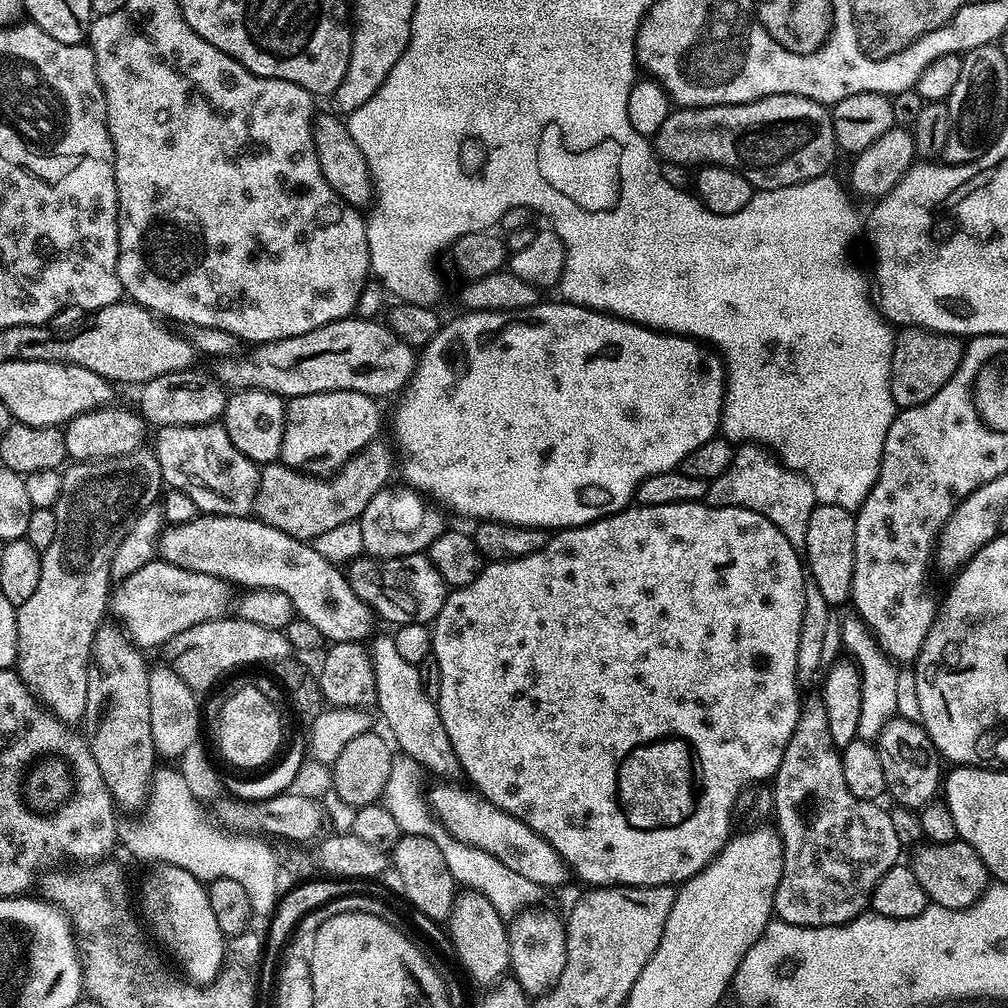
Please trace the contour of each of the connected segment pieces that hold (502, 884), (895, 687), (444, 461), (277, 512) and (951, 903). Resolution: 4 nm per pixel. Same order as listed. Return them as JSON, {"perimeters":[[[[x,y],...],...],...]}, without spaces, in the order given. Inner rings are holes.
{"perimeters":[[[[400,754],[393,759],[390,766],[390,778],[386,778],[382,803],[386,810],[390,810],[394,822],[398,822],[401,833],[430,838],[434,846],[442,850],[442,858],[446,858],[446,866],[450,866],[450,874],[457,885],[465,886],[490,898],[494,910],[498,910],[501,916],[510,918],[525,906],[531,905],[535,901],[532,899],[535,898],[536,892],[538,893],[538,886],[522,878],[522,874],[514,874],[510,866],[502,866],[502,862],[498,862],[494,854],[488,854],[486,850],[480,850],[451,836],[434,815],[429,801],[425,799],[426,792],[420,789],[420,776],[422,777],[420,765],[414,763],[408,756]]],[[[850,614],[839,621],[840,638],[843,649],[850,652],[860,670],[862,682],[862,714],[858,717],[858,737],[869,742],[879,737],[882,726],[888,719],[897,715],[896,703],[900,700],[900,676],[896,673],[897,665],[892,657],[881,648],[871,629],[864,624],[860,616]]],[[[537,302],[517,312],[464,310],[461,316],[456,316],[449,324],[447,321],[447,323],[441,326],[438,334],[434,334],[432,341],[419,349],[416,357],[416,368],[413,369],[408,383],[404,385],[399,393],[398,399],[400,401],[397,402],[396,409],[392,412],[393,441],[391,440],[391,443],[394,445],[395,455],[398,457],[398,472],[404,475],[403,483],[407,487],[415,488],[417,492],[431,498],[441,509],[449,508],[450,511],[457,512],[460,516],[469,516],[472,522],[493,520],[503,524],[526,526],[527,528],[542,528],[545,530],[577,528],[579,524],[590,524],[594,520],[600,520],[603,516],[613,516],[614,513],[629,507],[633,503],[638,486],[643,480],[650,478],[654,474],[662,474],[663,472],[679,469],[682,458],[686,458],[686,454],[690,454],[690,450],[698,450],[698,446],[702,446],[702,442],[706,442],[717,435],[720,426],[720,410],[724,404],[724,365],[715,351],[709,350],[703,343],[686,336],[673,336],[667,332],[657,332],[654,328],[643,328],[641,324],[634,324],[631,320],[621,320],[620,317],[610,316],[606,312],[595,312],[593,308],[583,308],[577,304],[569,304],[567,302],[559,303],[543,304],[543,302]]],[[[373,442],[361,452],[356,452],[325,480],[320,476],[307,476],[307,471],[287,468],[279,462],[263,465],[260,468],[260,489],[256,495],[255,519],[305,542],[315,541],[318,534],[326,534],[326,530],[334,530],[334,526],[342,526],[351,520],[359,521],[370,498],[385,488],[389,483],[388,475],[394,472],[393,451],[387,443],[380,443]]],[[[957,838],[945,844],[924,842],[913,852],[916,853],[910,859],[910,867],[918,874],[918,882],[922,882],[922,890],[926,890],[933,904],[941,904],[943,908],[965,908],[979,900],[984,889],[989,887],[988,868],[964,840]]]]}

